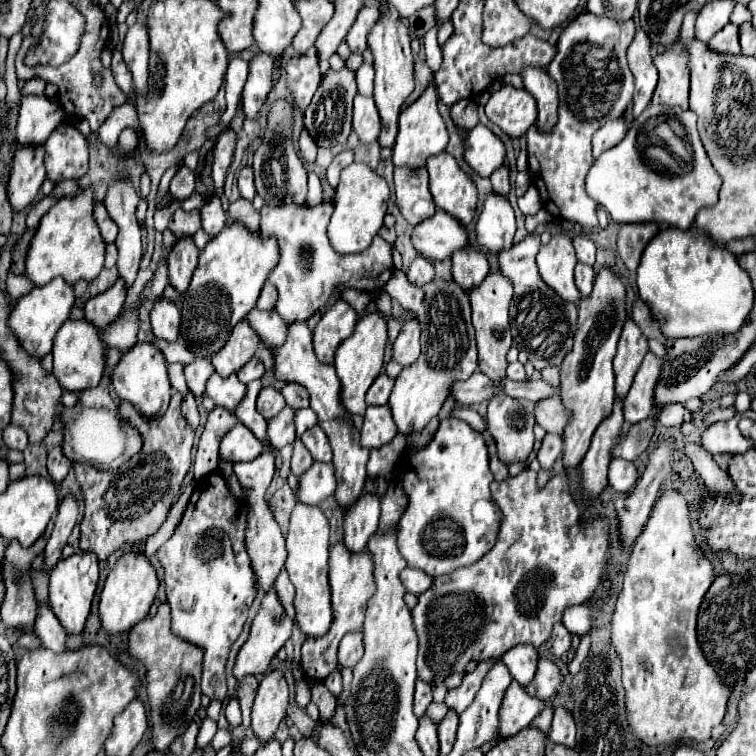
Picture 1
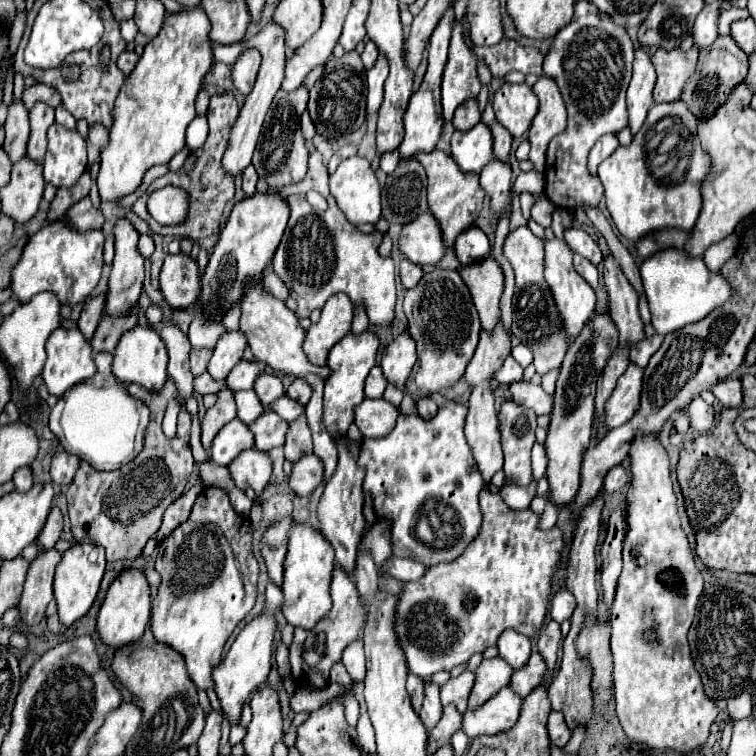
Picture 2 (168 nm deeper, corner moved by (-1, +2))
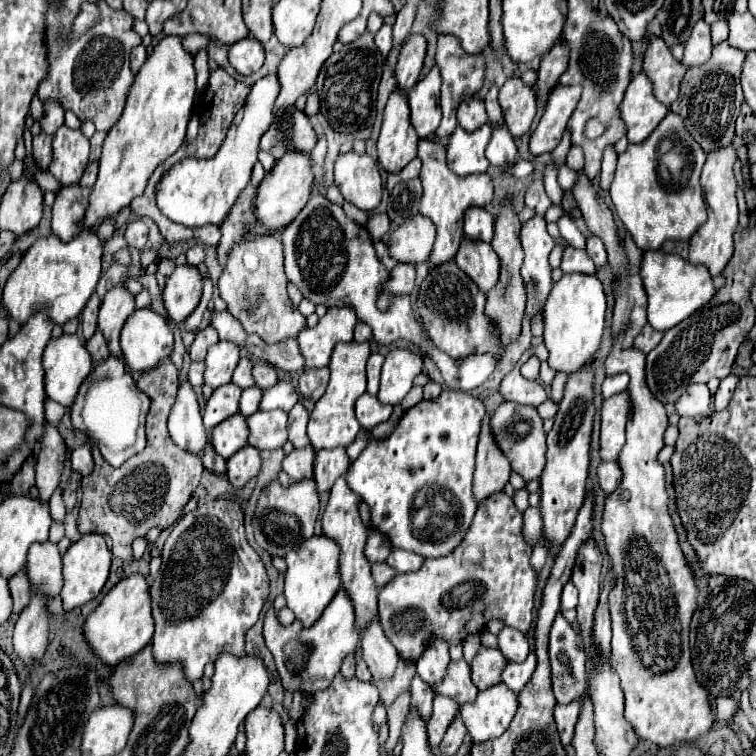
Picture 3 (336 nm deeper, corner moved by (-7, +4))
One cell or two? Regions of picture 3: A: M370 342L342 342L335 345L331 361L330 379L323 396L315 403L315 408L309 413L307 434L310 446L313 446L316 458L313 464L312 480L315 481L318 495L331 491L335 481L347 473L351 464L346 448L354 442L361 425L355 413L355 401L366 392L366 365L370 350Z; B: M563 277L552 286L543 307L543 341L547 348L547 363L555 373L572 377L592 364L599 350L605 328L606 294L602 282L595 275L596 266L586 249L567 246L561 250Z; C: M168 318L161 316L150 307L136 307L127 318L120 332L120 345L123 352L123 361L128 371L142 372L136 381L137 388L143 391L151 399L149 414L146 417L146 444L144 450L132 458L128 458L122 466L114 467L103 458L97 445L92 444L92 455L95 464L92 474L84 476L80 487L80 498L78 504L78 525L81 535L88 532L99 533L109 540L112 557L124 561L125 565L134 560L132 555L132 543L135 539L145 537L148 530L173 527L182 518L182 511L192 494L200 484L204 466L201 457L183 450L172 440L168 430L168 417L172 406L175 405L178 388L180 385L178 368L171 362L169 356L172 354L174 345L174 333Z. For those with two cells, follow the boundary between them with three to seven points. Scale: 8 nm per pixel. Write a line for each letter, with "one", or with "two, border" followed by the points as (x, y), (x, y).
A: two, border (345, 448), (342, 446), (330, 447), (320, 449), (316, 453)
B: two, border (564, 274), (581, 272), (594, 275)
C: two, border (169, 359), (165, 358), (142, 372)

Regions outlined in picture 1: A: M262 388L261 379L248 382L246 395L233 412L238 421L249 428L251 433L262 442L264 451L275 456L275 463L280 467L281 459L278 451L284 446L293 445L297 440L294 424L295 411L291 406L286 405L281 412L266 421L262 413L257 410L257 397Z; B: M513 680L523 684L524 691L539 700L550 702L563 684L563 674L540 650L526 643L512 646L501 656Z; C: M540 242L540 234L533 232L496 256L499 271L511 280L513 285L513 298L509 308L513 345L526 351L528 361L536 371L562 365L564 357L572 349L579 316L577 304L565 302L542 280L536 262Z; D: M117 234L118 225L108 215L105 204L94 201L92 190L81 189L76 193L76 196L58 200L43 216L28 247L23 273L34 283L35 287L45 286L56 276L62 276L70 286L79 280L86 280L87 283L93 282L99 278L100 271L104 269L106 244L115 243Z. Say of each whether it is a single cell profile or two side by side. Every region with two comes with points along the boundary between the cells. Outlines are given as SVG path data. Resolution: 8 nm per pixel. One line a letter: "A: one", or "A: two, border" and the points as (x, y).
A: two, border (268, 421), (265, 429), (265, 439), (277, 451)
B: two, border (541, 655), (537, 660), (532, 680), (523, 685)
C: one
D: two, border (95, 202), (92, 209), (93, 220), (106, 243)

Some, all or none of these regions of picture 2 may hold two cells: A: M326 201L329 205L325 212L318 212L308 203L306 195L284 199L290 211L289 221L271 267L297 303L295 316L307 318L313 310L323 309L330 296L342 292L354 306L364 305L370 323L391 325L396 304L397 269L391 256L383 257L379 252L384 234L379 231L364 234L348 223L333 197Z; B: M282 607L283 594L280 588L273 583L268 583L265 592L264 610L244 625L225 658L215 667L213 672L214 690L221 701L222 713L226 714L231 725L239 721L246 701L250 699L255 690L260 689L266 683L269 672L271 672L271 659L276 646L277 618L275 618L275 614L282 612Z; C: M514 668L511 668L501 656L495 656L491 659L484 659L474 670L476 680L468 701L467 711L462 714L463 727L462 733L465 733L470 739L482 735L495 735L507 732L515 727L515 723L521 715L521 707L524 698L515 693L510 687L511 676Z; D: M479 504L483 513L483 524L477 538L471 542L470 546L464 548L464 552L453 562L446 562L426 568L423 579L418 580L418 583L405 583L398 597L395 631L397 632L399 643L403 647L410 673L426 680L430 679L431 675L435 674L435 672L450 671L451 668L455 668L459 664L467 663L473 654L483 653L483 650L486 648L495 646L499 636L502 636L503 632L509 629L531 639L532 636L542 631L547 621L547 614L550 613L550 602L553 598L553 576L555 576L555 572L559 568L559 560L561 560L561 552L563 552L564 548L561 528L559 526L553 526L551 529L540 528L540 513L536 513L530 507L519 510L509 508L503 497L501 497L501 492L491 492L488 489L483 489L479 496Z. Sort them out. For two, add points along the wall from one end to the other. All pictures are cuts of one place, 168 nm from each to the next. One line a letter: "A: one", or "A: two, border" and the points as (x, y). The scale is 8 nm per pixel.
A: one
B: one
C: two, border (509, 685), (503, 687), (476, 710), (467, 711)
D: one

